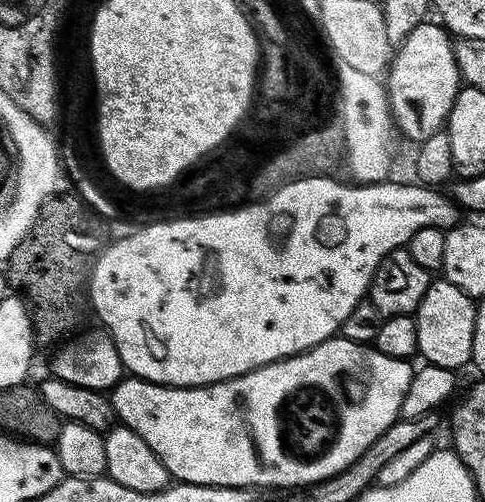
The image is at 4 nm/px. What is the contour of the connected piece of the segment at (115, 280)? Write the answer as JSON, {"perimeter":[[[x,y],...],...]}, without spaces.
{"perimeter":[[[328,176],[325,180],[309,180],[306,183],[294,184],[279,192],[274,200],[260,208],[234,216],[221,216],[218,219],[191,221],[183,224],[167,224],[150,231],[138,233],[133,239],[118,244],[117,247],[103,247],[98,261],[92,265],[90,288],[93,303],[101,309],[107,327],[105,331],[115,342],[115,349],[122,359],[123,369],[131,377],[140,380],[151,380],[153,384],[168,384],[172,388],[192,388],[203,384],[218,384],[221,380],[235,380],[277,360],[300,353],[323,344],[339,331],[342,323],[352,314],[359,303],[367,299],[370,283],[376,274],[376,266],[392,250],[406,248],[412,234],[425,228],[455,228],[463,219],[464,212],[453,195],[446,196],[437,187],[427,187],[419,182],[412,184],[341,184],[336,178]]]}

